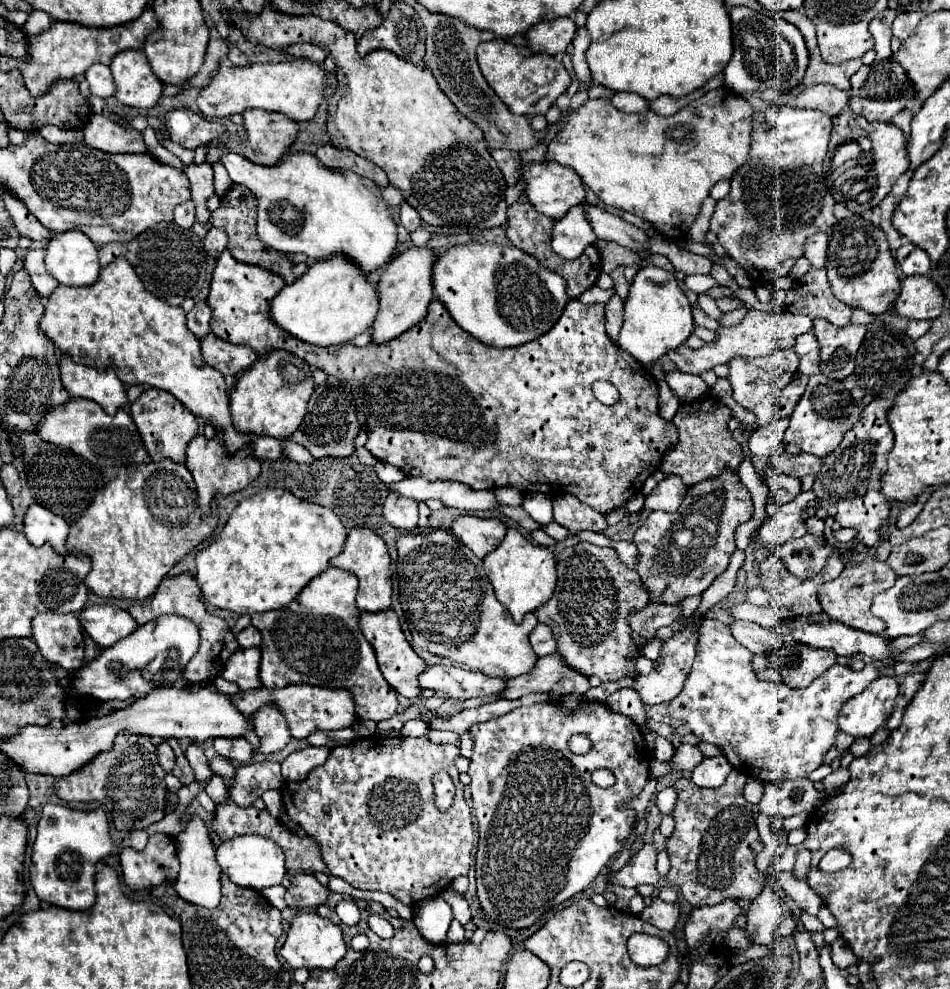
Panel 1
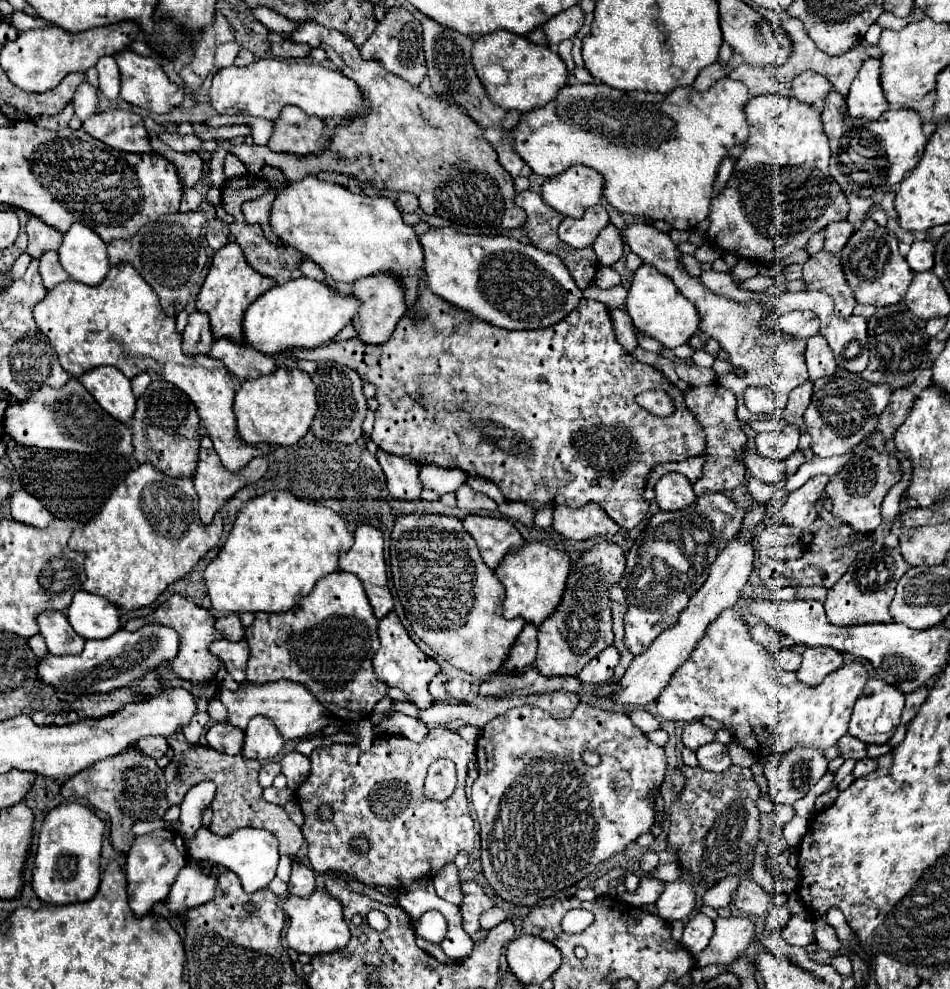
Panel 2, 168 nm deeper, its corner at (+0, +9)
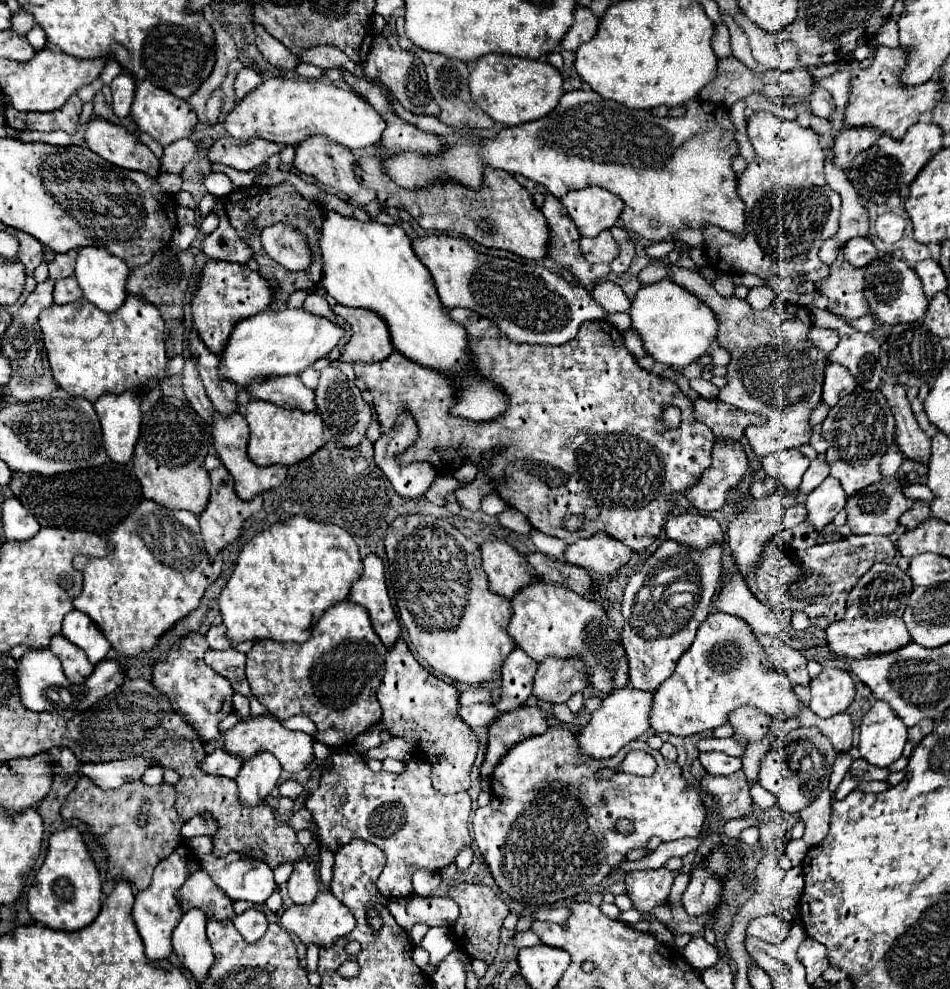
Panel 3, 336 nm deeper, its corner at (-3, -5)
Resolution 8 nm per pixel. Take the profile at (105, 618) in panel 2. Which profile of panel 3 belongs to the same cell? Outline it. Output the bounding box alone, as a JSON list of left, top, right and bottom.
[61,611,111,665]

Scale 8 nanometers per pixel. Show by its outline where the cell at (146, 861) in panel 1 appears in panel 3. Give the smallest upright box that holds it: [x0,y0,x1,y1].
[133,845,199,961]

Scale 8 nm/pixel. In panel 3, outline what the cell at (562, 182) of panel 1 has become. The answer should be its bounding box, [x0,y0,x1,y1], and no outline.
[561,187,625,237]

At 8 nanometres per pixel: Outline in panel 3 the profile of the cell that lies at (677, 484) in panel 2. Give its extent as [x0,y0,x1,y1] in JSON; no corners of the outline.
[665,513,723,549]

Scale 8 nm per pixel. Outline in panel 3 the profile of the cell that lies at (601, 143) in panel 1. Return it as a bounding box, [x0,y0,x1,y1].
[383,89,745,241]

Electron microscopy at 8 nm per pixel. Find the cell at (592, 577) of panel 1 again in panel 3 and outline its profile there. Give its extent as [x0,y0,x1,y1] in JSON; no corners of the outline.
[533,657,589,703]

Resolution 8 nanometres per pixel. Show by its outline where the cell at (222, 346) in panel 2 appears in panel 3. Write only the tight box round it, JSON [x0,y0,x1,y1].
[249,375,317,413]

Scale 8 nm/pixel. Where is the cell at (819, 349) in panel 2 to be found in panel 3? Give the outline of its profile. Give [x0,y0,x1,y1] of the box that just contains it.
[823,363,857,407]

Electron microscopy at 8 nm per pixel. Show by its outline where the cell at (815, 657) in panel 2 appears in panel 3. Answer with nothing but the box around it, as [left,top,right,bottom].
[809,667,855,719]

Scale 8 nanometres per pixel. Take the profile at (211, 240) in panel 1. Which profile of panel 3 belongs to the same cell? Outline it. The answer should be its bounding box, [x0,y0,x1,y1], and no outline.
[203,200,253,265]

